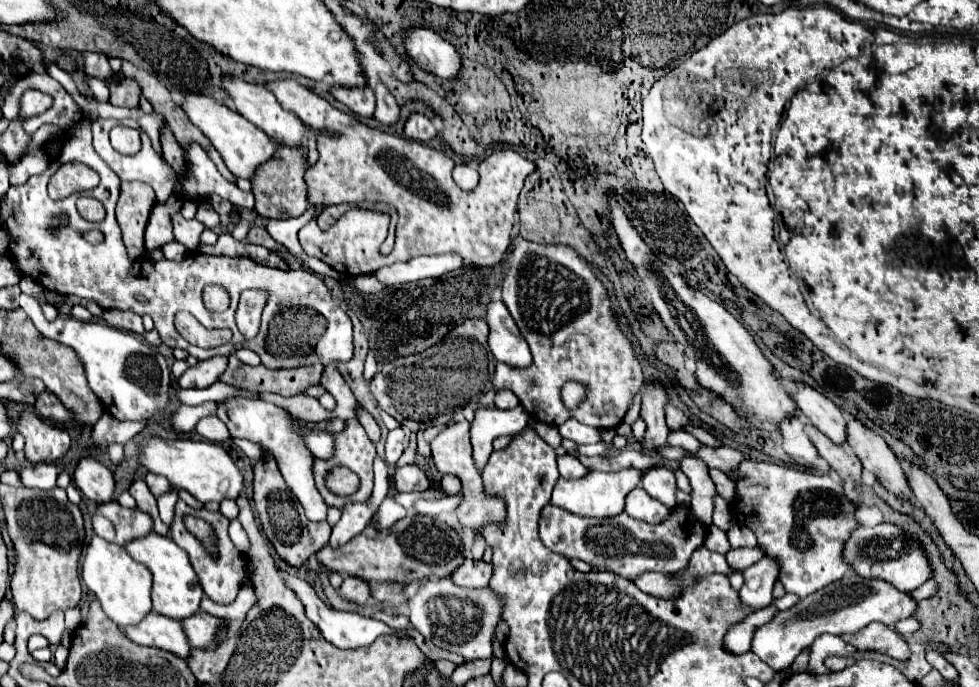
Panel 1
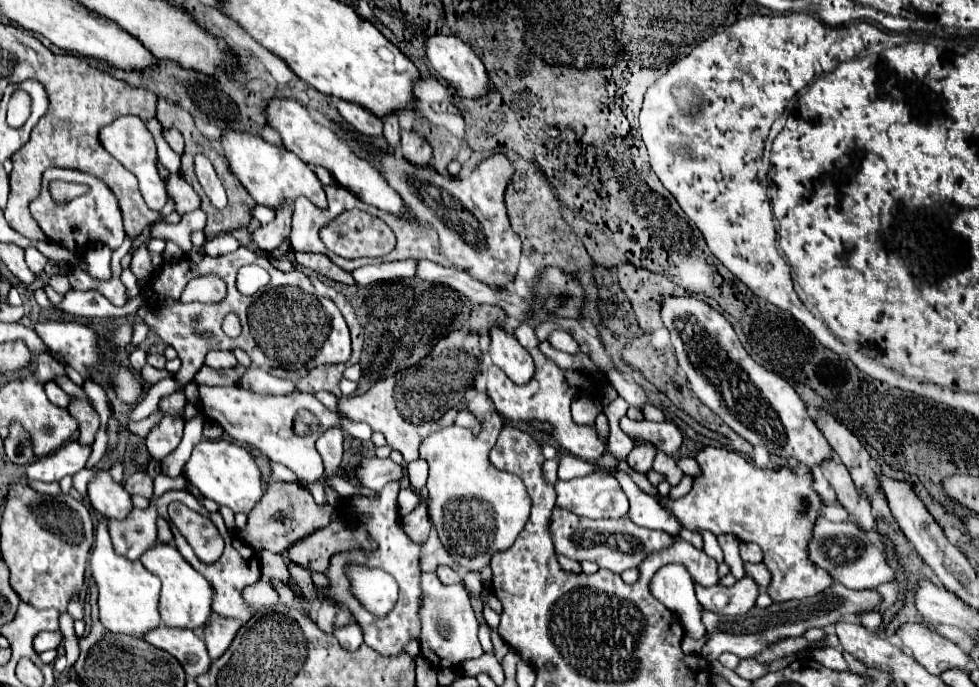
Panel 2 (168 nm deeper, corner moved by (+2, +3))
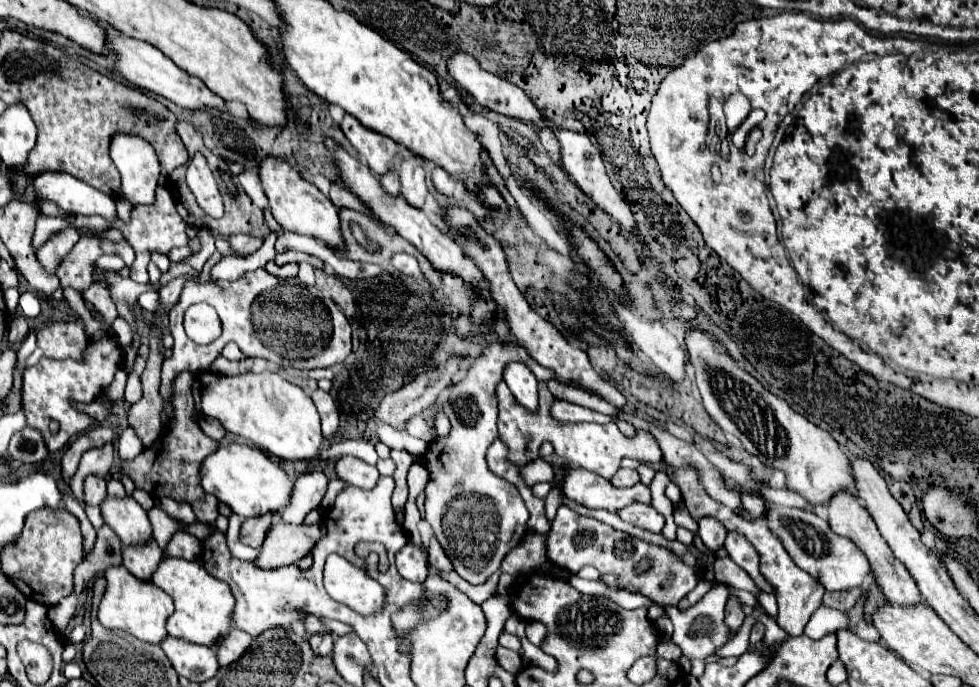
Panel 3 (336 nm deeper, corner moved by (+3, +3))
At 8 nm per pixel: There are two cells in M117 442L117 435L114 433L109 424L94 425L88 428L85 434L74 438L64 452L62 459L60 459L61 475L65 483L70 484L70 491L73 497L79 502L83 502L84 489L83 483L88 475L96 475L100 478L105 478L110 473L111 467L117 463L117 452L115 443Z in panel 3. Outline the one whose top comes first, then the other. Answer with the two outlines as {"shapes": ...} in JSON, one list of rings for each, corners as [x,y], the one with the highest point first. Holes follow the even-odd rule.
{"shapes":[[[[109,424],[94,425],[92,428],[88,428],[85,434],[74,438],[66,446],[66,451],[59,462],[61,475],[63,475],[65,483],[70,484],[71,477],[77,472],[78,462],[86,451],[103,447],[107,443],[115,444],[116,442],[117,435],[110,428]]],[[[107,443],[103,447],[90,449],[82,455],[78,462],[77,472],[70,479],[70,491],[73,497],[83,502],[83,483],[88,475],[96,475],[105,478],[110,473],[111,467],[117,463],[117,452],[115,444]]]]}

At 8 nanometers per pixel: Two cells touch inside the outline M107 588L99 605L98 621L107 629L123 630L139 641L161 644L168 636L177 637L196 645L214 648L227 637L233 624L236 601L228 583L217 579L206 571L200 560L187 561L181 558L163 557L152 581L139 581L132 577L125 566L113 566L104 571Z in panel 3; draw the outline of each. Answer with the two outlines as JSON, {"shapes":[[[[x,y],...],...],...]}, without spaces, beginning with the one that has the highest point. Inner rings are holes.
{"shapes":[[[[163,557],[153,573],[152,583],[162,589],[174,604],[174,613],[166,622],[168,636],[214,648],[234,628],[232,617],[236,601],[229,584],[210,575],[199,559],[187,561]]],[[[113,566],[104,571],[107,588],[99,605],[98,621],[107,629],[123,630],[139,641],[150,644],[161,644],[168,637],[166,622],[174,613],[174,604],[162,589],[159,589],[152,581],[139,581],[132,577],[125,566]]]]}

